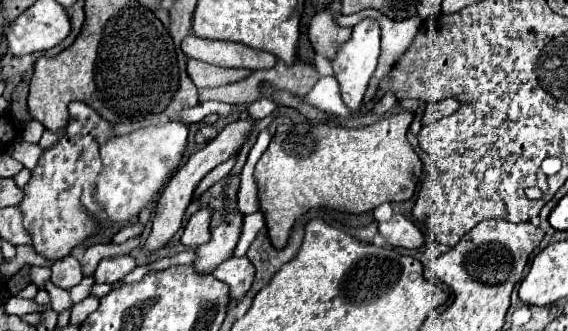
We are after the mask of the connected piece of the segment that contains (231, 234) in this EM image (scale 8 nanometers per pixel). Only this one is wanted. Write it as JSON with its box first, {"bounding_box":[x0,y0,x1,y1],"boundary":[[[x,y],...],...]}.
{"bounding_box":[194,211,244,273],"boundary":[[[236,211],[232,217],[228,217],[228,221],[224,221],[224,225],[216,225],[216,229],[212,229],[212,239],[208,245],[200,245],[196,249],[198,259],[194,261],[194,267],[198,273],[210,273],[232,255],[242,233],[242,221],[244,215]]]}

